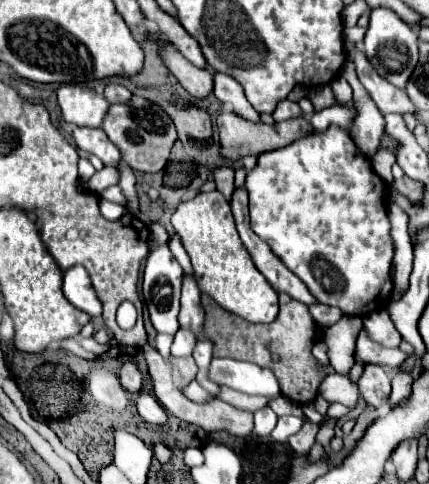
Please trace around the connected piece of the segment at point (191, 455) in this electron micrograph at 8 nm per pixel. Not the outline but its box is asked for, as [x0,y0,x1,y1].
[184,447,204,467]

